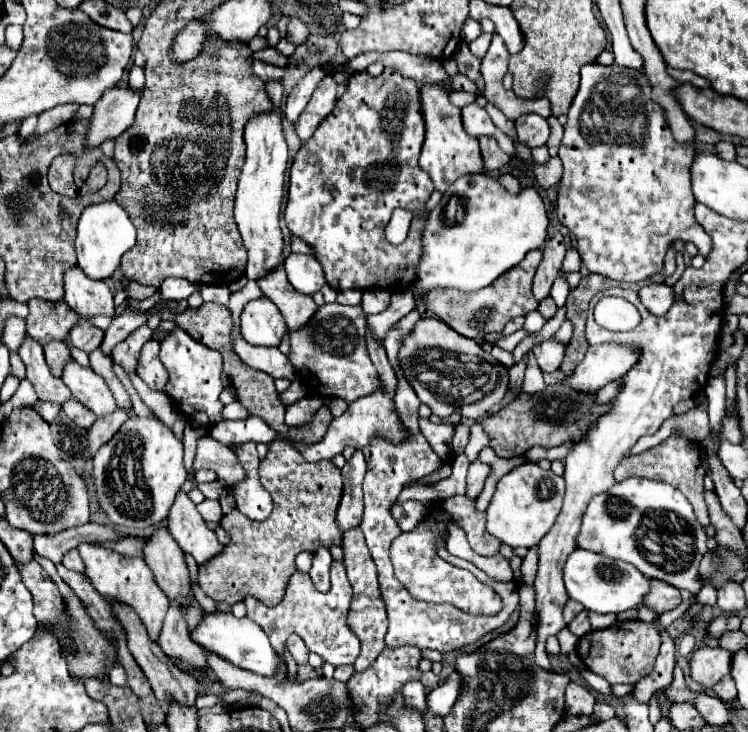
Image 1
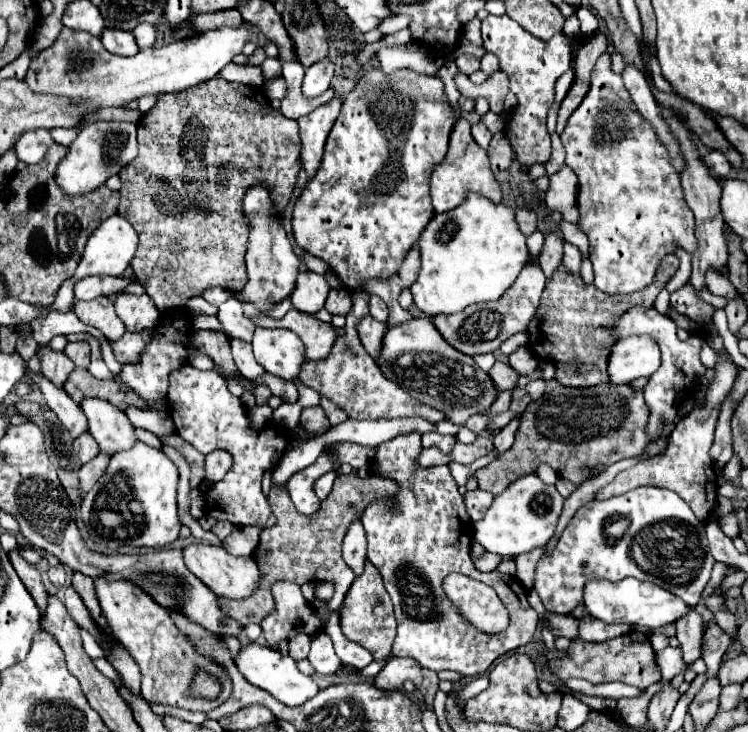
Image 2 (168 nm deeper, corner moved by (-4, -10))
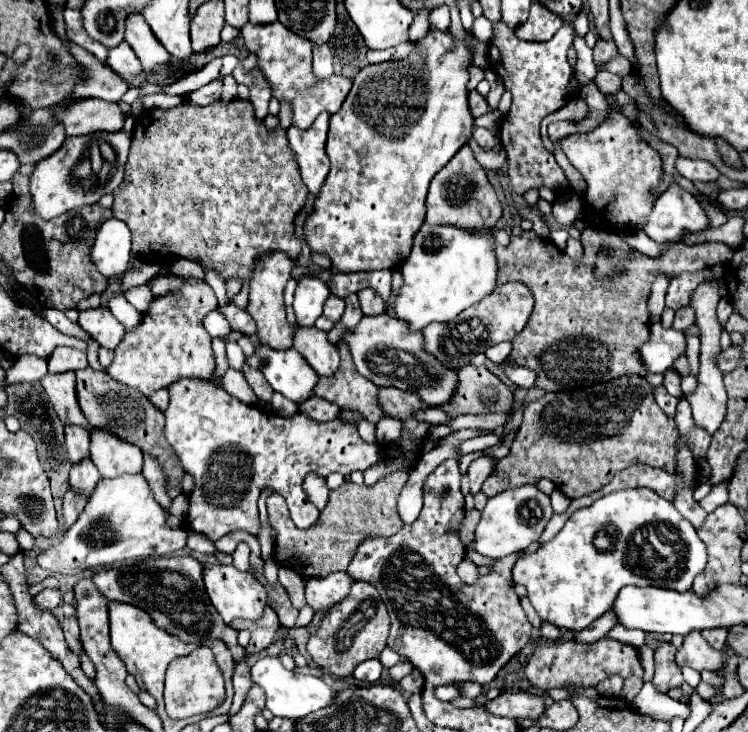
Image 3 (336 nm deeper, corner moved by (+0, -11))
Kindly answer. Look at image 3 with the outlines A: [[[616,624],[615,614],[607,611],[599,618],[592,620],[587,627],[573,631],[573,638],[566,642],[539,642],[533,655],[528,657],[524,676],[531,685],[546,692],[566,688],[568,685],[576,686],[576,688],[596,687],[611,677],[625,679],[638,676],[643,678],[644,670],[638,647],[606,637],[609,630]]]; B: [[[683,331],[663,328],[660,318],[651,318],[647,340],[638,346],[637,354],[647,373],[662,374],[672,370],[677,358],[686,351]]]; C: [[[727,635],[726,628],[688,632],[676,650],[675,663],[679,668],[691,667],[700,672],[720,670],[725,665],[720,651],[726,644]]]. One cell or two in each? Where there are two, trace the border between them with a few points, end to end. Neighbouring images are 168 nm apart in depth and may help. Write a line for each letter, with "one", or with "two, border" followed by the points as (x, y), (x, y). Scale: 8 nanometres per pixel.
A: two, border (605, 637), (603, 636), (591, 642), (581, 642), (572, 639)
B: one
C: two, border (701, 631), (702, 637), (719, 651)

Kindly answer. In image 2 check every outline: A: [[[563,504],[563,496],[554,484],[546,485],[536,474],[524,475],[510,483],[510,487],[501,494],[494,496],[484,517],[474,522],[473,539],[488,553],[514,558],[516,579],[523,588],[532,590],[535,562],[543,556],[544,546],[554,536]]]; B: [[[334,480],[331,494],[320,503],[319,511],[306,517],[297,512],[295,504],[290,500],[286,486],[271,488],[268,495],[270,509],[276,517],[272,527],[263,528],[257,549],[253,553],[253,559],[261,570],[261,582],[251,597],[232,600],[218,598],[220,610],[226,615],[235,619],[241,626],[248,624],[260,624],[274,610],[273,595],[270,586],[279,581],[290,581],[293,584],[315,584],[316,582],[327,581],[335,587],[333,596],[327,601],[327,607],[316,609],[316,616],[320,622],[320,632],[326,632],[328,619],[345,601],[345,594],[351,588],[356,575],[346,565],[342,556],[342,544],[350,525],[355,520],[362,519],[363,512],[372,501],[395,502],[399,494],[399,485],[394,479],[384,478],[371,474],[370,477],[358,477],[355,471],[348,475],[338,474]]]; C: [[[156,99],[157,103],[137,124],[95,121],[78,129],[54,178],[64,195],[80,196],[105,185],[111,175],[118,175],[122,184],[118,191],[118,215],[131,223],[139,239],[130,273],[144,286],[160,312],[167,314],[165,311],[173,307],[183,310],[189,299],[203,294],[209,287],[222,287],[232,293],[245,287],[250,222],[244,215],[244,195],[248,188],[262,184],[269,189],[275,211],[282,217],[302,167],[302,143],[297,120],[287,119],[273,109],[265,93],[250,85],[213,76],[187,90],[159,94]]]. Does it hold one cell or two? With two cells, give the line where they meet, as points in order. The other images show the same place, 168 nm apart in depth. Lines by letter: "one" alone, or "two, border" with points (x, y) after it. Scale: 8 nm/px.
A: two, border (543, 547), (536, 547), (522, 552), (514, 558)
B: one
C: two, border (136, 124), (137, 154), (118, 174)

